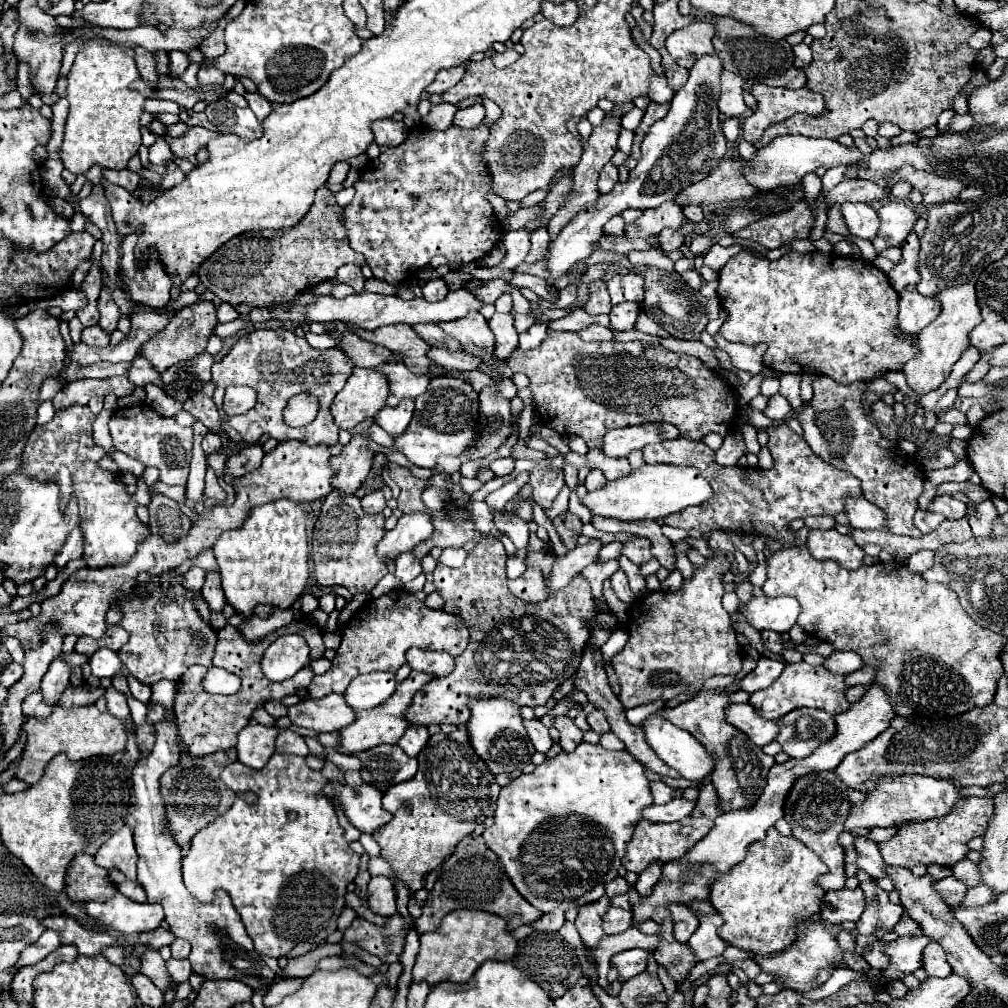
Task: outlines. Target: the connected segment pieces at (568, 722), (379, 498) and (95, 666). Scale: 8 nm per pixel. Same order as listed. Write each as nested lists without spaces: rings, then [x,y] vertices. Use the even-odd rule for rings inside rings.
[[[567,715],[555,717],[555,729],[557,729],[559,735],[561,735],[559,743],[561,743],[563,751],[573,751],[573,749],[581,743],[581,739],[583,739],[583,731],[581,731],[581,729],[573,723],[573,719],[567,717]]]
[[[377,489],[369,495],[365,495],[361,499],[361,507],[367,511],[367,513],[381,513],[383,511],[383,491]]]
[[[99,649],[91,657],[89,665],[91,665],[91,673],[95,677],[115,677],[123,669],[123,663],[119,659],[119,653],[117,651],[111,651],[111,649]]]

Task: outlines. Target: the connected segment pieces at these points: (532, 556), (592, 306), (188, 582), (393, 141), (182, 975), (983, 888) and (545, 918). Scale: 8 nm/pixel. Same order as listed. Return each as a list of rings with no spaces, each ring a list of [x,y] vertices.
[[[539,551],[539,553],[529,553],[527,559],[525,559],[525,565],[529,567],[535,567],[543,573],[543,577],[549,575],[549,569],[553,569],[553,561],[555,561],[555,553],[551,551]]]
[[[597,279],[593,283],[589,283],[589,299],[583,305],[583,309],[589,315],[599,315],[599,313],[609,313],[611,309],[611,301],[609,301],[609,291],[607,291],[607,283],[603,279]]]
[[[191,567],[185,575],[183,575],[183,583],[187,589],[199,593],[203,583],[205,583],[205,571],[201,567]]]
[[[385,119],[373,123],[373,133],[375,133],[375,143],[379,147],[397,147],[409,135],[409,127],[395,119]]]
[[[169,959],[167,969],[169,969],[173,981],[177,981],[177,983],[187,981],[189,975],[193,973],[193,967],[191,967],[191,963],[187,959]]]
[[[977,885],[977,887],[971,887],[963,899],[961,905],[965,907],[981,907],[985,903],[991,903],[993,901],[993,891],[987,887],[987,885]]]
[[[557,909],[557,911],[545,913],[537,921],[533,921],[533,929],[535,931],[559,931],[563,923],[565,923],[565,911]]]

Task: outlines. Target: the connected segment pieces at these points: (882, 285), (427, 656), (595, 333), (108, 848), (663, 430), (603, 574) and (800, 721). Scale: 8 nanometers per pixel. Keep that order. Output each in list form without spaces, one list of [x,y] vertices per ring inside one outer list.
[[[791,251],[777,261],[767,261],[749,253],[737,253],[719,269],[717,297],[727,311],[727,321],[721,325],[719,333],[733,343],[767,343],[763,363],[779,373],[827,375],[847,385],[853,381],[867,381],[877,371],[901,371],[917,353],[915,337],[901,341],[893,335],[897,327],[897,291],[889,285],[887,275],[865,259],[817,251]]]
[[[417,647],[407,651],[407,663],[411,665],[411,669],[427,671],[427,673],[433,673],[435,677],[443,677],[443,675],[451,673],[455,667],[453,655],[441,653],[441,651],[417,649]]]
[[[589,325],[587,329],[581,329],[579,335],[585,337],[585,341],[613,341],[613,331],[601,325]]]
[[[123,827],[113,833],[113,837],[109,837],[109,841],[105,841],[105,845],[101,845],[101,849],[97,851],[95,863],[105,869],[119,869],[133,881],[137,871],[137,853],[131,829]]]
[[[649,423],[637,427],[623,427],[623,429],[609,429],[603,437],[601,451],[607,457],[627,457],[633,449],[643,449],[649,443],[659,443],[665,439],[679,437],[677,427],[669,423]]]
[[[610,560],[607,562],[593,562],[582,570],[581,575],[589,581],[592,595],[596,600],[603,597],[604,581],[609,579],[619,569],[618,560]]]
[[[809,707],[795,709],[785,717],[777,719],[777,723],[779,723],[777,743],[789,757],[795,759],[811,755],[821,743],[829,741],[837,731],[833,713]]]

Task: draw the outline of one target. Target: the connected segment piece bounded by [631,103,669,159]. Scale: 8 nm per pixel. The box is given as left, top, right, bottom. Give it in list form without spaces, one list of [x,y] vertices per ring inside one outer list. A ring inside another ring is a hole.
[[[651,103],[649,107],[647,107],[647,111],[645,111],[645,115],[643,115],[643,119],[641,119],[641,125],[635,129],[635,141],[633,141],[633,151],[631,151],[631,155],[633,155],[633,159],[641,159],[641,141],[643,141],[643,137],[647,135],[647,131],[649,131],[649,127],[655,123],[655,121],[659,121],[659,119],[663,119],[665,115],[667,115],[667,109],[669,109],[669,105],[659,105],[659,103]]]

